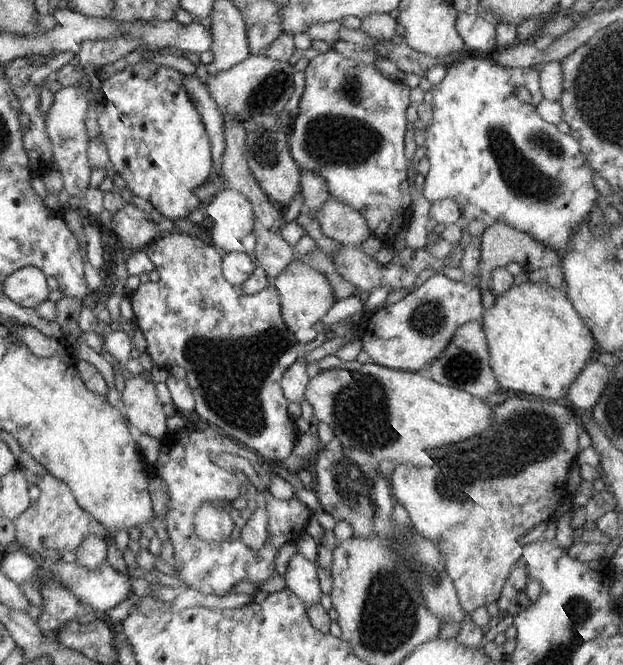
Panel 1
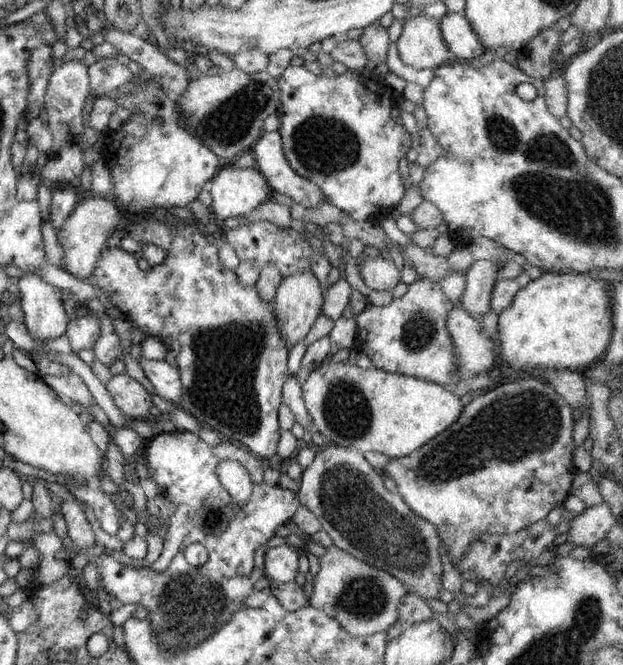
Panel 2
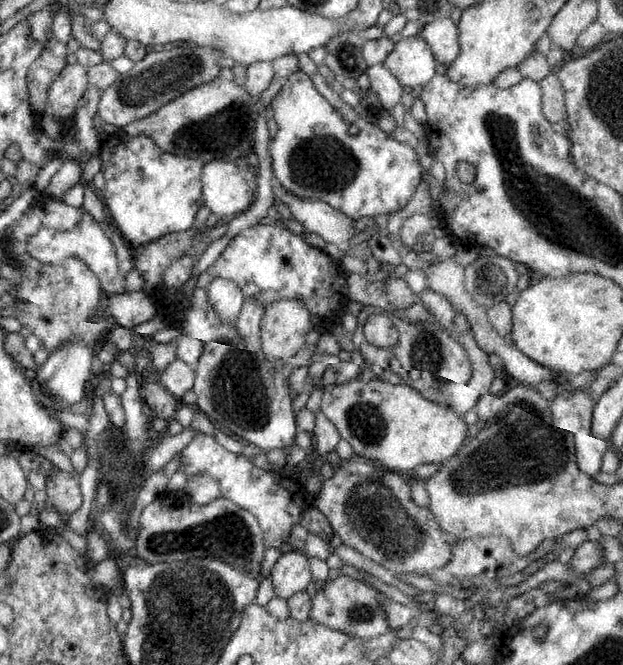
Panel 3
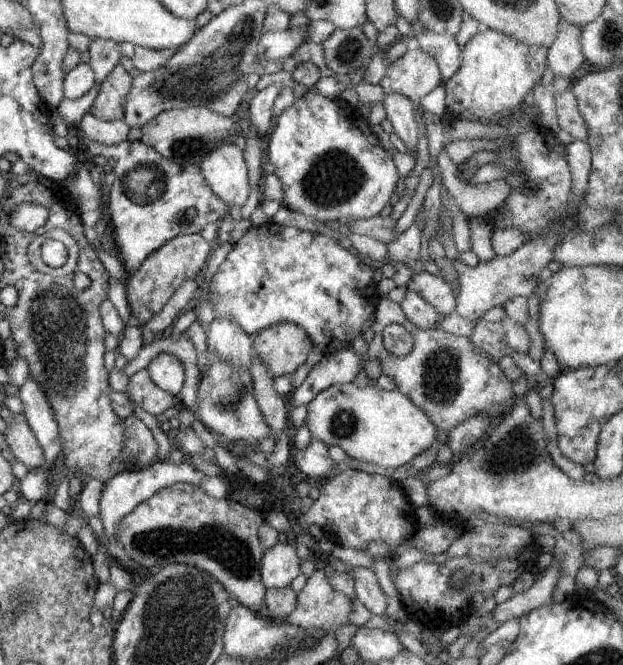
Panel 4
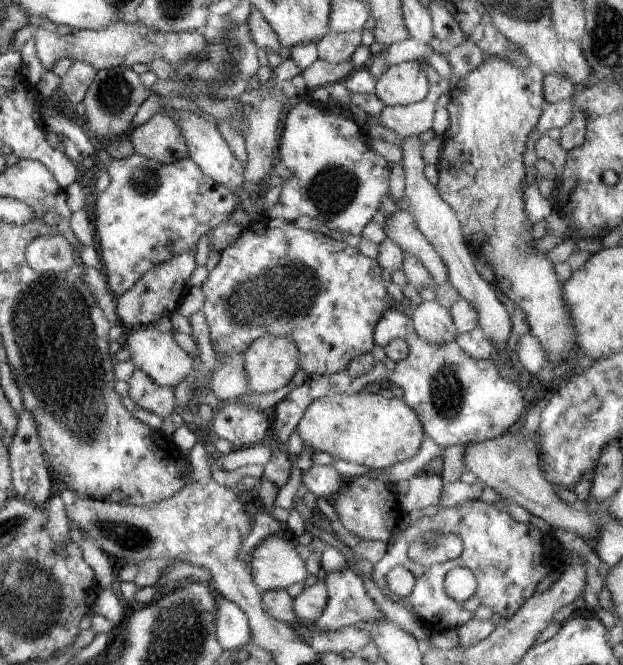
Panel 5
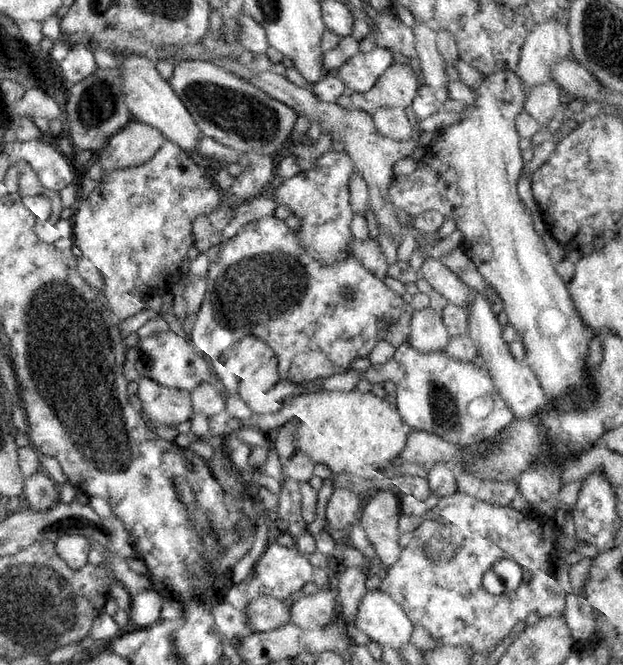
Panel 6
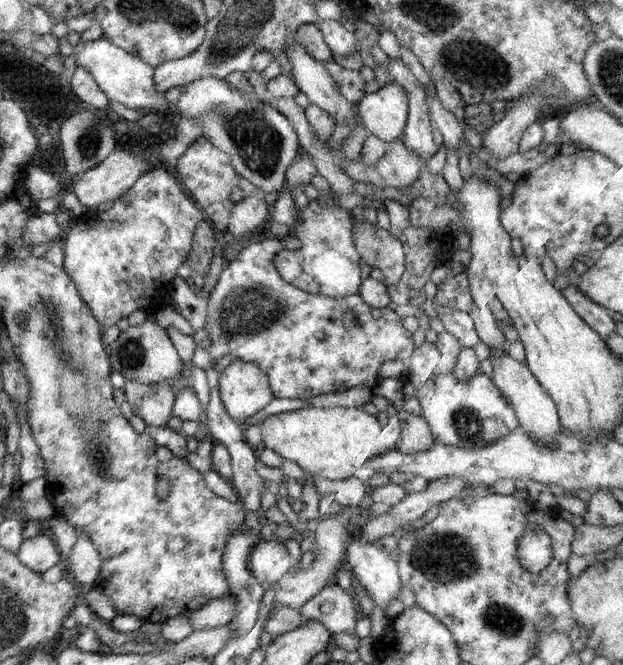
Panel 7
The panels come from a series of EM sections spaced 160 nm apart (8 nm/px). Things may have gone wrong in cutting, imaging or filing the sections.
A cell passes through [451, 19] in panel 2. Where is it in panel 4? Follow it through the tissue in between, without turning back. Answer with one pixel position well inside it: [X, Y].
[448, 54]

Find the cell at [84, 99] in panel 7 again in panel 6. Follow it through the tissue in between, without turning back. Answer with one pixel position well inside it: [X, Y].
[80, 62]

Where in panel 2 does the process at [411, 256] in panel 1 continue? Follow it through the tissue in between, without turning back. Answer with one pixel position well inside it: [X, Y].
[380, 275]

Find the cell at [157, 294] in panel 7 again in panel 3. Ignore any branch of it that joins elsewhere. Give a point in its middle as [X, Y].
[149, 193]

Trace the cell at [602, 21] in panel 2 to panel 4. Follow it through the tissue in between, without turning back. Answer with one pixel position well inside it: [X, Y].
[565, 57]

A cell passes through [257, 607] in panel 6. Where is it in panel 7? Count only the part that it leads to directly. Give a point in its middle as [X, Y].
[218, 613]

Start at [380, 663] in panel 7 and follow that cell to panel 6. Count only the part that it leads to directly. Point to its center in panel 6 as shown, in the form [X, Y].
[442, 664]

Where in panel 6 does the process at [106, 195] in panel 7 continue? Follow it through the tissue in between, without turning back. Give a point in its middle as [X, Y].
[136, 144]

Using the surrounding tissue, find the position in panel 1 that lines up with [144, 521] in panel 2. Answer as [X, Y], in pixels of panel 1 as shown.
[143, 515]

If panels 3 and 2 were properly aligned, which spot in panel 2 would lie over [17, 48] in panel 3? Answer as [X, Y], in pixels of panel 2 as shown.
[26, 39]

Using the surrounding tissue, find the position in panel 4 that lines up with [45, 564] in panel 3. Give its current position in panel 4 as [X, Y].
[35, 561]

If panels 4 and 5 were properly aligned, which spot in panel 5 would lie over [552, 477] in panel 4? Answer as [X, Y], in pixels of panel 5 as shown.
[552, 477]

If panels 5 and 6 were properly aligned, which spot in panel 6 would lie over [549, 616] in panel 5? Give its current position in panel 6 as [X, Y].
[558, 623]

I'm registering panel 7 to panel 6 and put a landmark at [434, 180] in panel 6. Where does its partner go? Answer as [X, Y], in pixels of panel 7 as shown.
[434, 206]

